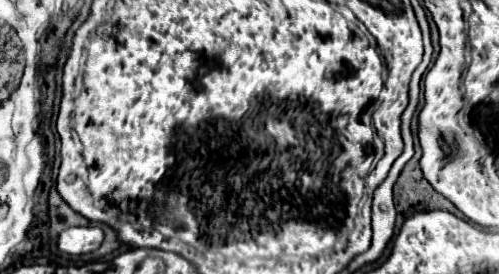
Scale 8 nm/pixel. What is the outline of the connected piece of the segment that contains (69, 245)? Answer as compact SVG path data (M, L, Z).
M83 226L83 228L67 228L61 232L57 244L61 252L67 254L87 254L97 250L105 240L105 232L99 226Z

